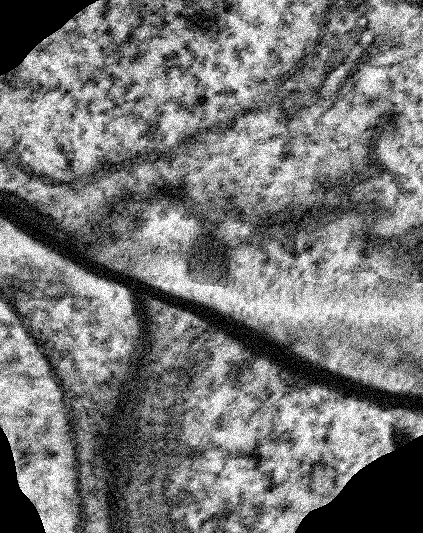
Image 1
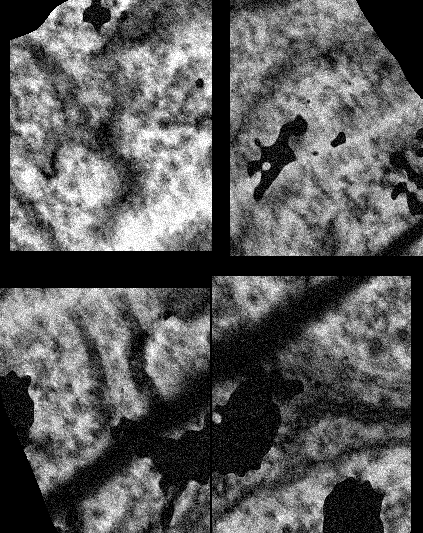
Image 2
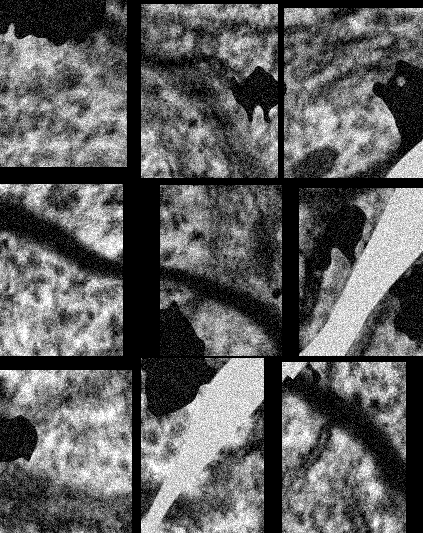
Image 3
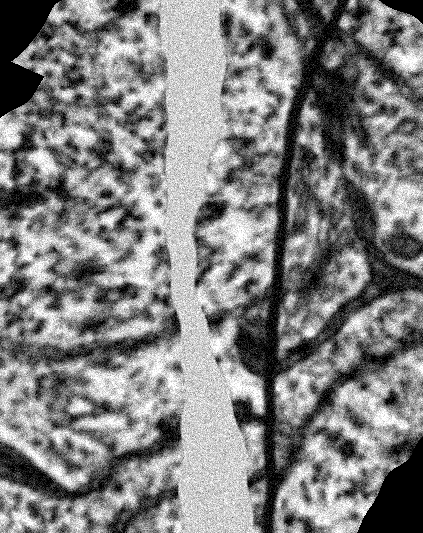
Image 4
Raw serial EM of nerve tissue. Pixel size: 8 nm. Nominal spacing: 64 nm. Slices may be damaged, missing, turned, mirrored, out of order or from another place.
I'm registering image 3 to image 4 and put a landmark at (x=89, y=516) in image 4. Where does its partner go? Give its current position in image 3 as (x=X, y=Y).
(x=247, y=526)

